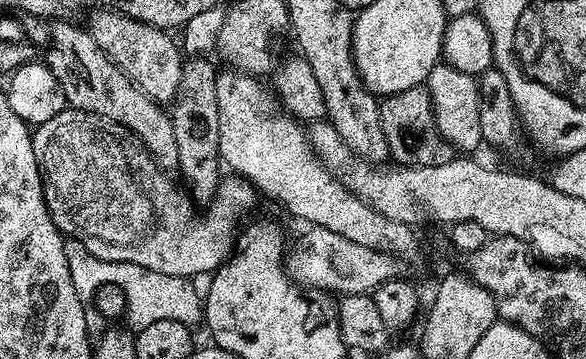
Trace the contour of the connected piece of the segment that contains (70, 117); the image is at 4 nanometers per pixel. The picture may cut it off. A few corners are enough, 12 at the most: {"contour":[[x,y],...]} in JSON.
{"contour":[[69,106],[32,145],[56,229],[98,258],[215,273],[258,198],[198,208],[134,132]]}

